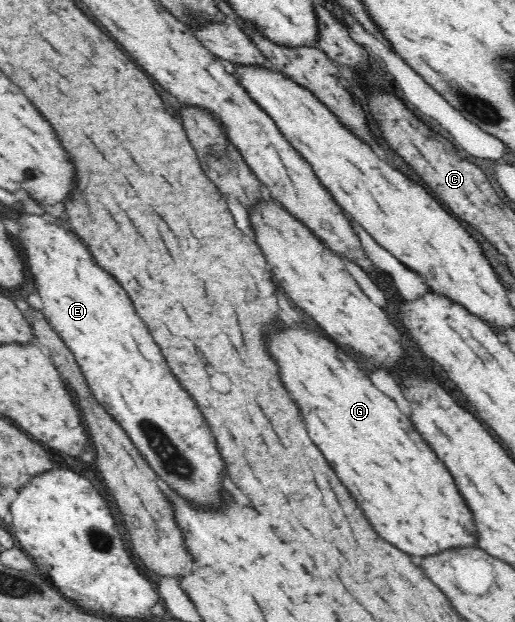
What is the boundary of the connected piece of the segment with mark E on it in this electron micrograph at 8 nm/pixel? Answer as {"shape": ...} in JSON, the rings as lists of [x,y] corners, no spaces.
{"shape":[[[24,211],[16,221],[22,227],[16,239],[42,297],[43,314],[75,355],[96,400],[128,431],[150,467],[171,489],[197,503],[200,499],[216,499],[220,469],[224,469],[216,441],[204,427],[204,417],[196,411],[192,399],[172,379],[160,349],[136,315],[126,291],[94,263],[90,249],[74,231],[66,231],[56,223],[58,217]]]}

